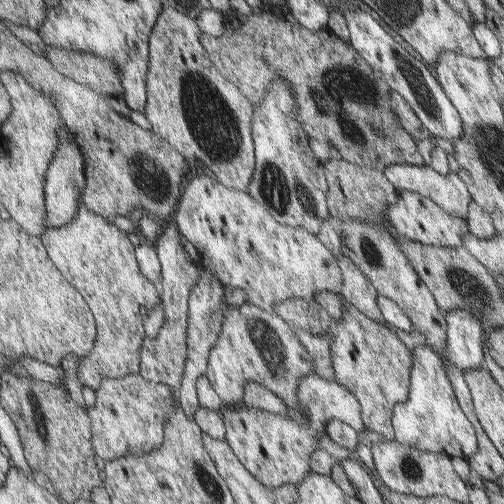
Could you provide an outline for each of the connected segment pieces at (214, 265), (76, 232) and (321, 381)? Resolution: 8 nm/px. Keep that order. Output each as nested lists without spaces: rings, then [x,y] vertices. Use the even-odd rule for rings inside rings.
[[[194,173],[185,184],[183,190],[183,196],[181,197],[178,211],[175,213],[173,222],[179,225],[181,232],[186,236],[188,240],[192,242],[197,251],[201,254],[202,266],[211,269],[211,272],[228,288],[237,288],[245,291],[248,295],[251,303],[260,304],[261,308],[266,311],[275,312],[281,303],[284,303],[287,299],[308,299],[315,300],[318,292],[329,291],[334,293],[343,293],[344,287],[344,274],[339,260],[318,236],[314,233],[310,233],[306,228],[303,227],[292,227],[291,225],[283,224],[279,222],[266,208],[262,205],[250,192],[242,191],[239,189],[232,189],[222,184],[222,182],[216,176],[203,176]]]
[[[83,204],[83,207],[79,208],[79,218],[74,223],[48,229],[43,236],[43,242],[55,265],[58,265],[64,274],[64,278],[78,288],[80,294],[86,298],[86,303],[90,304],[96,318],[98,334],[94,350],[88,357],[83,358],[83,363],[79,364],[79,380],[83,381],[83,386],[98,390],[103,386],[105,379],[115,377],[124,379],[131,374],[139,374],[142,346],[147,336],[144,308],[150,312],[157,307],[161,303],[162,292],[160,284],[151,282],[143,272],[142,266],[138,264],[137,247],[130,240],[128,232],[124,232],[112,220],[88,210],[88,206]]]
[[[317,373],[310,374],[302,380],[300,386],[299,398],[301,406],[298,409],[290,409],[287,416],[280,415],[277,412],[267,412],[263,409],[247,407],[226,407],[223,411],[227,425],[227,439],[235,451],[236,456],[264,485],[268,487],[282,487],[293,483],[300,486],[307,476],[312,472],[312,456],[322,449],[319,444],[319,438],[328,433],[329,423],[333,419],[339,419],[356,428],[357,432],[365,429],[362,418],[362,404],[350,388],[343,386],[338,380],[330,381]]]

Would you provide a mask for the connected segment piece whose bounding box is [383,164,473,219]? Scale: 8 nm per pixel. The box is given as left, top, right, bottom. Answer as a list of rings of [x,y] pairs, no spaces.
[[[410,164],[388,166],[383,174],[398,192],[413,191],[430,198],[449,215],[465,219],[473,197],[457,174],[442,175],[430,166]]]

